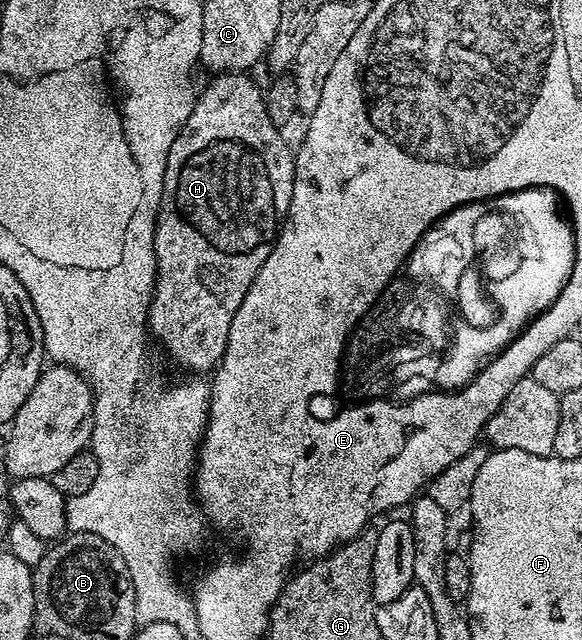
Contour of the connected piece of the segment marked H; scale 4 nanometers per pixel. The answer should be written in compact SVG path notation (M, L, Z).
M220 72L205 90L201 89L196 96L196 103L186 120L186 124L178 132L174 144L166 160L164 173L164 191L160 201L160 211L156 213L156 231L154 232L154 252L156 253L156 287L152 293L152 303L148 309L148 329L151 337L156 338L164 345L164 350L180 366L192 370L188 372L204 372L200 370L215 371L220 364L220 357L226 352L226 340L230 336L230 324L234 320L234 312L238 312L238 304L246 296L258 268L270 256L290 208L292 189L296 179L296 160L293 147L288 147L288 142L283 138L281 127L270 120L268 109L264 103L264 94L248 79L244 72Z

